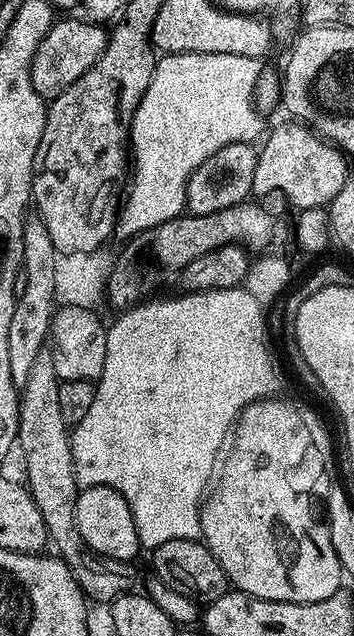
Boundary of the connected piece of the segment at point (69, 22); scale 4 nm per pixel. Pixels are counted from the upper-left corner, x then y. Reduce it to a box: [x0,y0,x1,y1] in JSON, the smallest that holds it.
[31,16,109,98]

